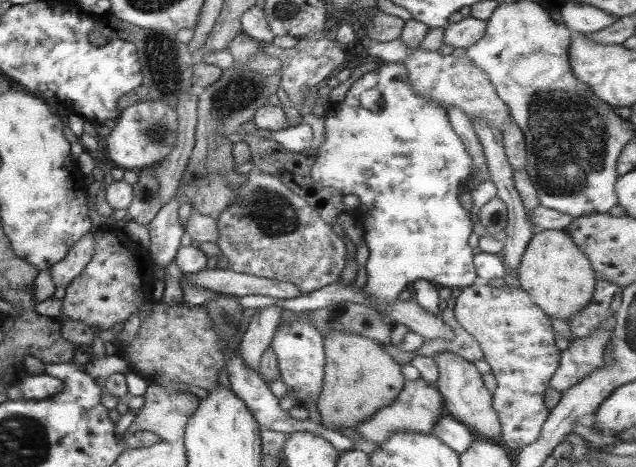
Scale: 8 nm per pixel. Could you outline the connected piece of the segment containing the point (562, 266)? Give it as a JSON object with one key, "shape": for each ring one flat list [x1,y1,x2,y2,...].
{"shape":[[565,230,534,233,525,247,516,275,520,288,548,318,564,322,573,319,583,307,587,307,596,282,588,259]]}

